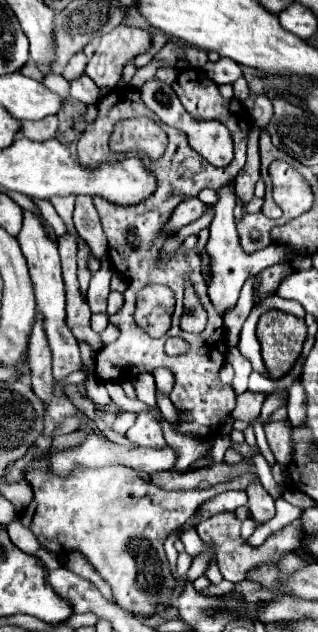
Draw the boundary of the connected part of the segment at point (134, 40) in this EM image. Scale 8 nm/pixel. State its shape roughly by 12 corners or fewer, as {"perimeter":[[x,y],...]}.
{"perimeter":[[120,24],[100,38],[86,74],[116,88],[124,64],[148,52],[150,32]]}

